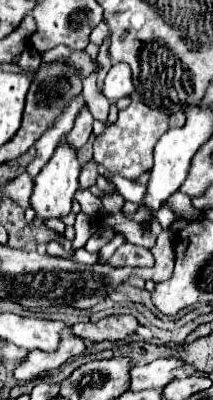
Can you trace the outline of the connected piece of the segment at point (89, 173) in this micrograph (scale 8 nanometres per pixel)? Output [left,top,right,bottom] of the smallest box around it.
[80,160,98,190]

